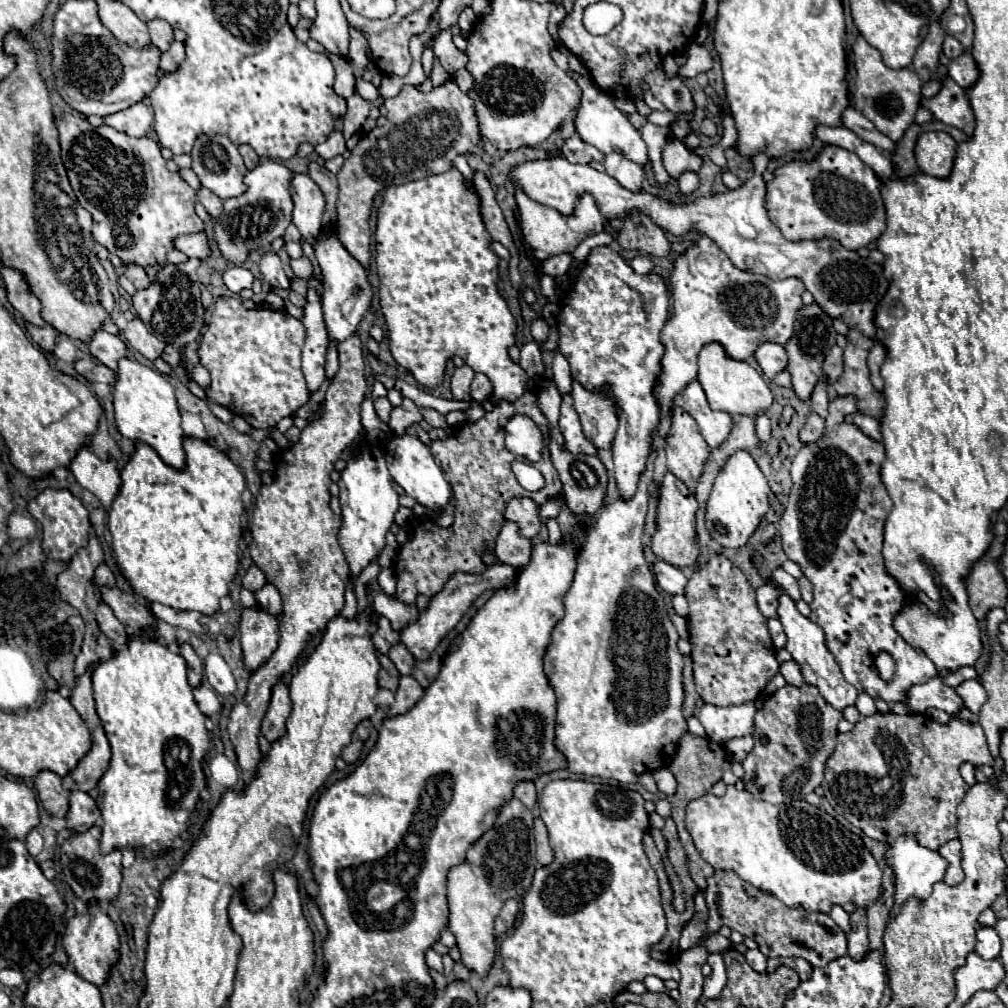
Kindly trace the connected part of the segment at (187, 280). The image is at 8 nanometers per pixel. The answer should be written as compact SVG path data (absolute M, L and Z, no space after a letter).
M191 258L183 264L165 264L155 282L147 290L139 290L133 296L133 308L143 320L147 330L155 334L165 344L185 346L199 338L203 328L203 306L201 306L201 284L197 282L197 266L201 260Z

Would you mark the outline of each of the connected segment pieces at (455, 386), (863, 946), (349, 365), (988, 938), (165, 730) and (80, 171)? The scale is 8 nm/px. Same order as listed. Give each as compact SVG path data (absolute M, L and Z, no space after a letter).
M467 364L455 370L455 374L452 375L450 380L453 399L463 400L463 402L469 402L471 400L471 396L469 396L469 384L471 384L473 376L475 376L475 372Z
M855 910L851 914L851 932L847 936L849 942L849 956L853 960L863 960L869 952L869 936L867 936L867 912Z
M353 334L339 344L339 372L327 388L321 418L309 422L301 432L301 440L284 451L275 470L275 482L261 488L255 504L251 524L253 542L249 546L251 558L263 570L267 582L279 590L283 610L279 616L279 646L273 656L251 674L247 692L243 700L233 706L227 724L237 764L251 778L257 774L263 758L259 750L259 726L269 708L273 686L283 674L291 672L311 636L321 632L345 604L347 562L343 562L343 552L337 542L339 516L329 508L329 484L335 462L363 432L361 402L367 392L363 370L361 340L359 334Z
M977 928L977 948L975 948L975 952L985 960L999 958L1001 942L999 942L999 936L995 934L993 928Z
M135 636L127 644L127 650L115 652L111 660L101 662L95 668L93 696L113 750L111 764L99 780L97 804L103 816L101 854L123 848L143 852L151 844L159 844L161 850L167 852L189 828L189 816L205 788L201 762L209 754L209 732L205 728L205 716L193 698L193 688L187 682L187 666L179 654L173 654L155 640Z
M65 114L57 122L61 158L67 168L69 182L75 190L79 204L93 216L91 236L97 244L105 246L111 254L119 256L125 266L163 266L167 252L173 250L173 240L181 234L203 232L205 224L195 214L195 190L181 178L181 174L169 172L167 162L161 156L161 148L151 138L131 138L111 126L91 126L83 116Z

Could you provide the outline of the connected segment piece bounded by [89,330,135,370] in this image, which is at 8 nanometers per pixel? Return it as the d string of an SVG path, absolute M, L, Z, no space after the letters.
M105 330L95 332L93 340L89 342L89 350L99 362L103 362L111 370L117 370L117 362L121 358L135 358L133 352L127 348L127 344L119 336L113 336Z

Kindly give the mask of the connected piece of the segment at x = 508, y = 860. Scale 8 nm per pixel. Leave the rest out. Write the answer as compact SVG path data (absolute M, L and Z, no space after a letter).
M511 798L501 808L493 828L487 830L475 846L471 846L465 864L459 864L449 872L449 930L457 938L461 962L469 972L479 974L481 978L489 974L495 962L495 916L505 900L523 896L529 890L535 868L533 814L517 798Z

